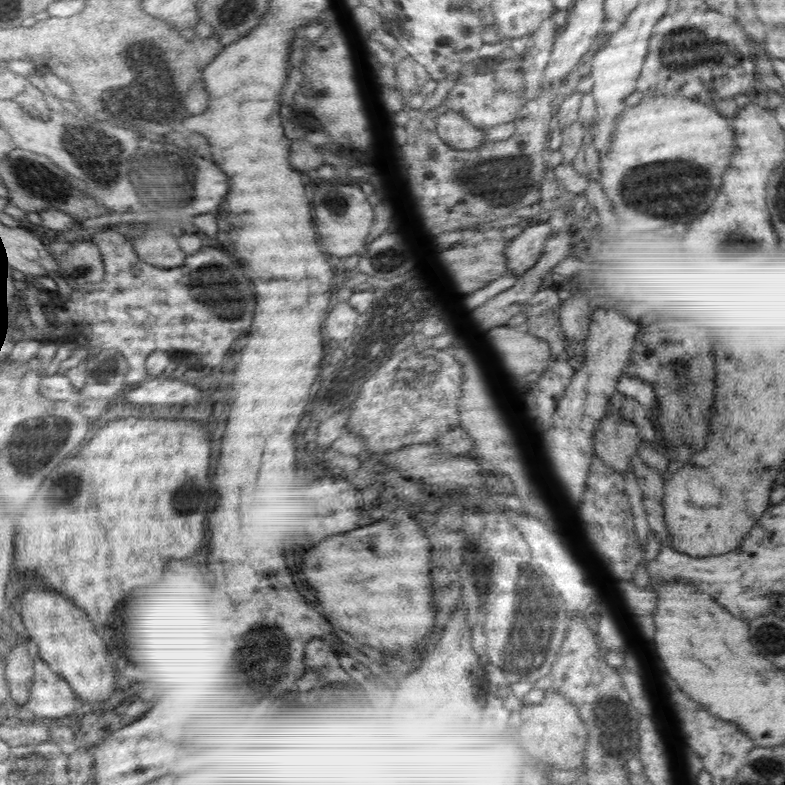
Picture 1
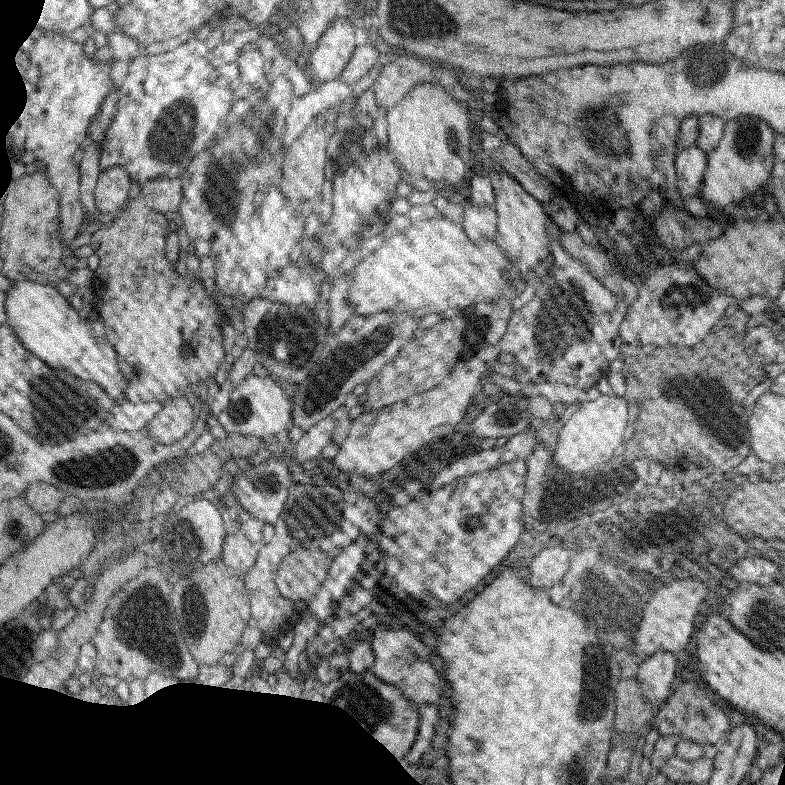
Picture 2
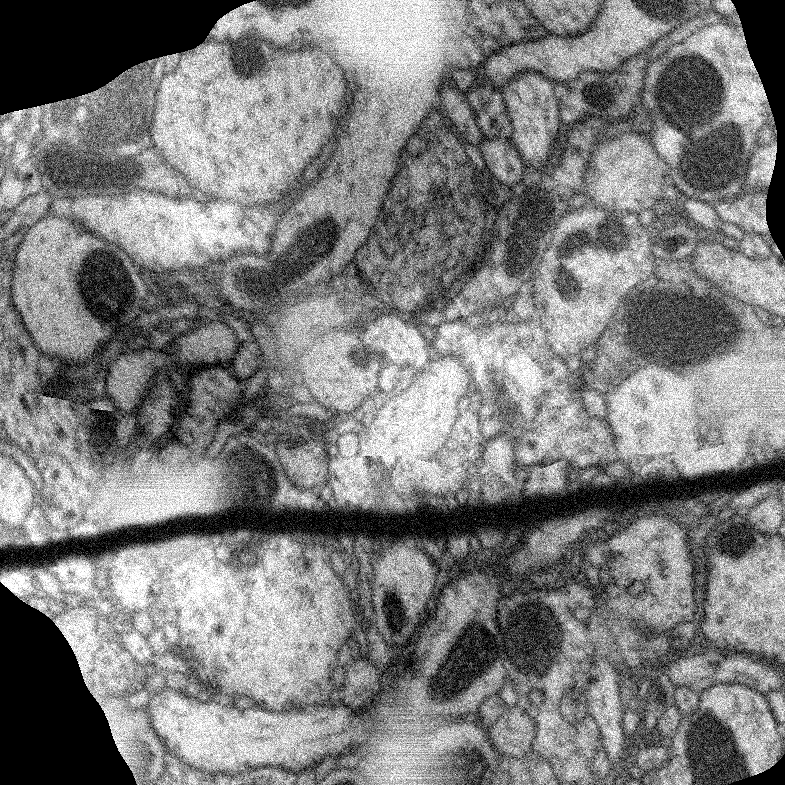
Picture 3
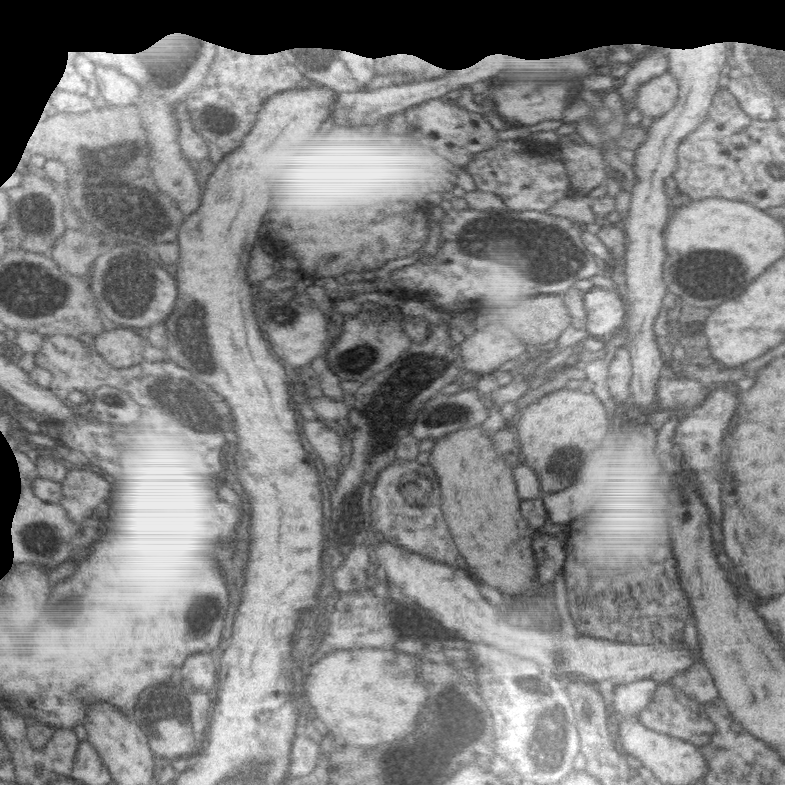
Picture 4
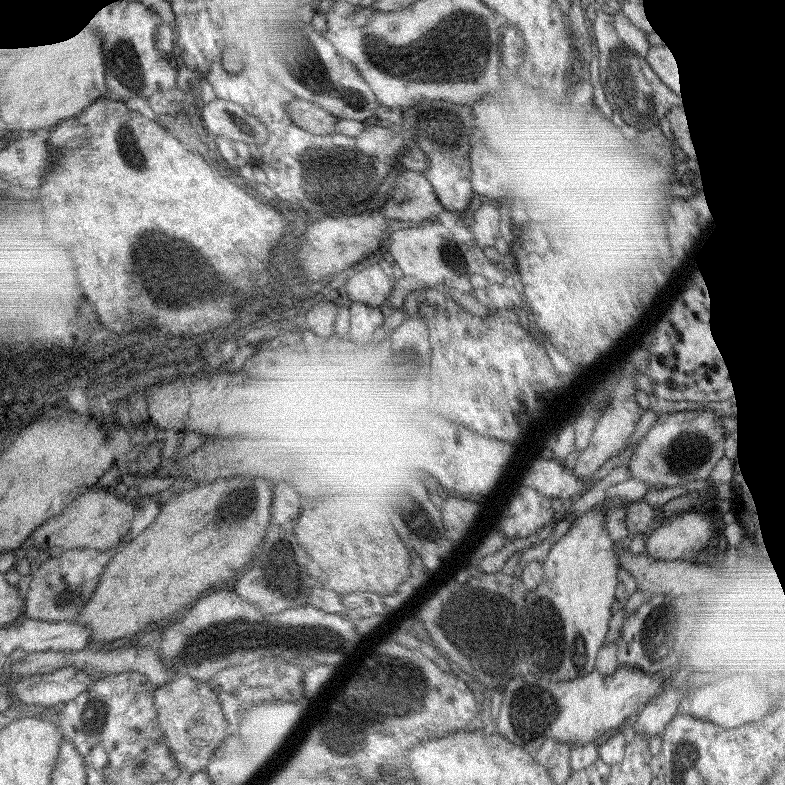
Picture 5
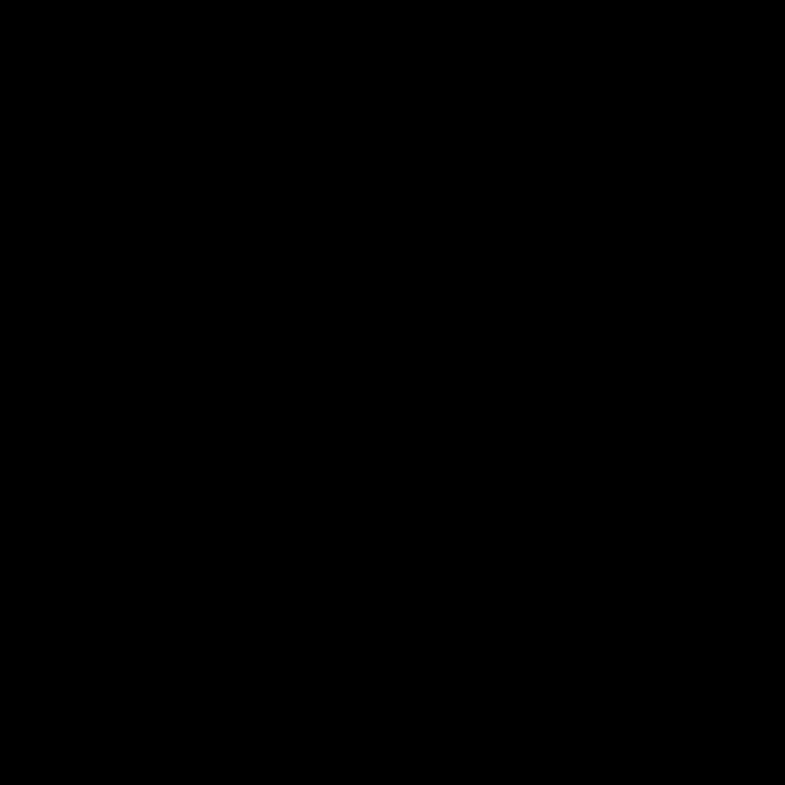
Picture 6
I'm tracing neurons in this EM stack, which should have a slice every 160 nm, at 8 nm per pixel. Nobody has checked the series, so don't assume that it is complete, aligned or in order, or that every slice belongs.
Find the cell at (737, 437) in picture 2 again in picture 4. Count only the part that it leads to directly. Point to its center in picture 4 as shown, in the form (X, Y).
(457, 732)

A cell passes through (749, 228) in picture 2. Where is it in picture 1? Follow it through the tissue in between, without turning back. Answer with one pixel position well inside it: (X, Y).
(551, 730)

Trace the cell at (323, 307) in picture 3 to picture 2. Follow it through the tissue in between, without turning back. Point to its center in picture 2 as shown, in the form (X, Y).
(394, 81)

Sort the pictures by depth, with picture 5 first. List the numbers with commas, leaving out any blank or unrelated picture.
5, 1, 4, 3, 2

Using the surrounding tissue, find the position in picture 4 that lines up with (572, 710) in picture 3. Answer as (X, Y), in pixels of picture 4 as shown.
(109, 394)

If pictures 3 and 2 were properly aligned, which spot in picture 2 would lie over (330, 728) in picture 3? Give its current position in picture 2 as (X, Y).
(150, 413)

